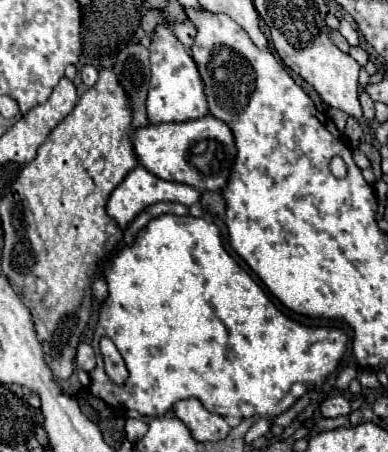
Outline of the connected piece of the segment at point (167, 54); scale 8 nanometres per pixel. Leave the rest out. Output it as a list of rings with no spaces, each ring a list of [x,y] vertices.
[[[159,24],[155,28],[149,44],[149,60],[151,60],[151,84],[147,96],[149,122],[163,124],[163,122],[187,122],[203,118],[207,114],[207,100],[201,76],[197,72],[191,54],[177,40],[169,24]]]

